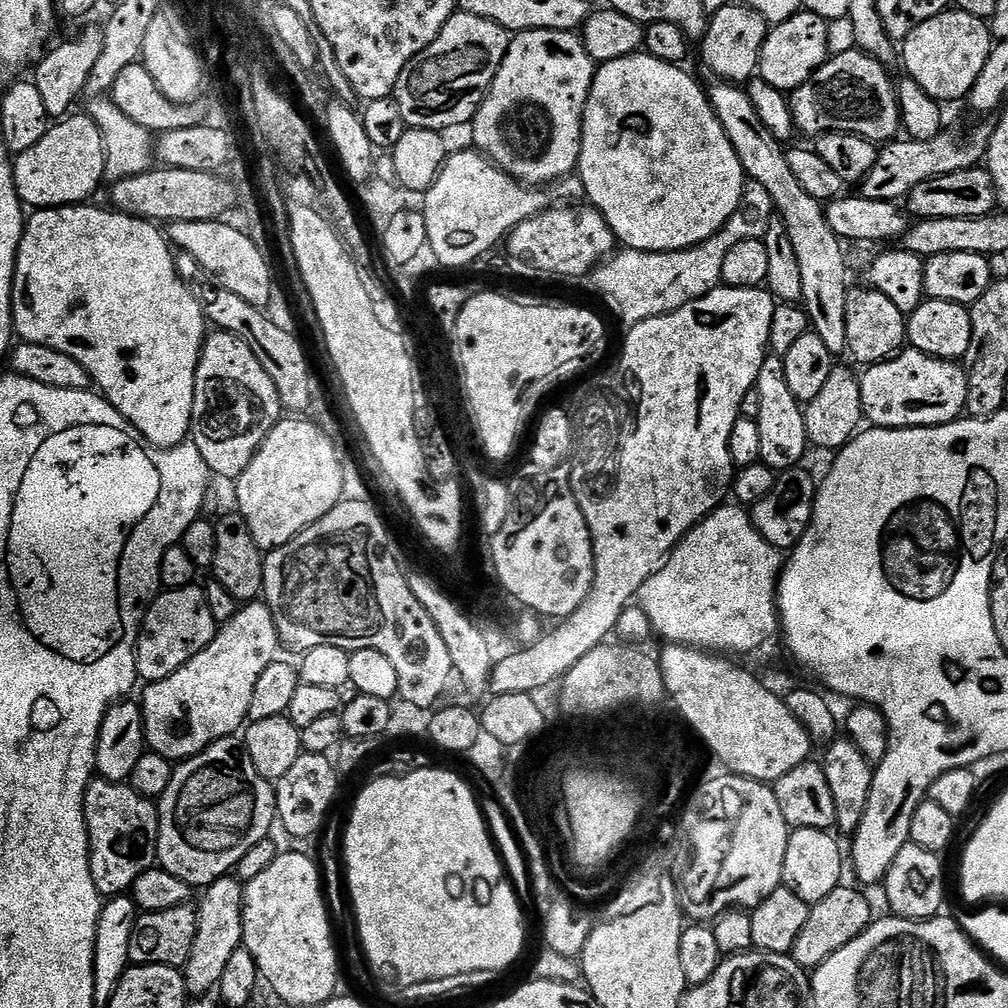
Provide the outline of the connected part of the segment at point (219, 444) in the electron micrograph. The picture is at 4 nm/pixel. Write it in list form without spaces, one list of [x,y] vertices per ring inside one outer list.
[[[223,330],[213,333],[200,350],[190,440],[198,446],[209,473],[232,482],[250,466],[270,430],[282,419],[282,405],[274,378],[262,370],[254,350],[234,334]]]

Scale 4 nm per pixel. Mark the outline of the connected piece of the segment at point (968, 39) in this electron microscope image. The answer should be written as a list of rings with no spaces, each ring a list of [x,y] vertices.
[[[947,10],[922,22],[902,41],[902,64],[907,79],[915,82],[930,98],[941,102],[961,100],[972,91],[986,58],[992,53],[992,29],[974,14]]]

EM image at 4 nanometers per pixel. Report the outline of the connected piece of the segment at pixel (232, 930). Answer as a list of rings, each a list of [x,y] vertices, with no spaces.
[[[231,875],[223,876],[203,889],[204,896],[196,908],[196,933],[194,934],[194,946],[190,946],[190,958],[182,969],[184,983],[188,985],[188,991],[193,997],[200,996],[217,987],[222,978],[222,970],[226,970],[228,959],[234,955],[244,943],[244,885]]]

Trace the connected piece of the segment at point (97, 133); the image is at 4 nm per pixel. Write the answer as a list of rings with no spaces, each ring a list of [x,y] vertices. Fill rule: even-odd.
[[[87,113],[70,114],[51,125],[37,146],[15,157],[13,172],[20,201],[31,209],[68,208],[73,204],[85,203],[105,179],[101,128]]]

